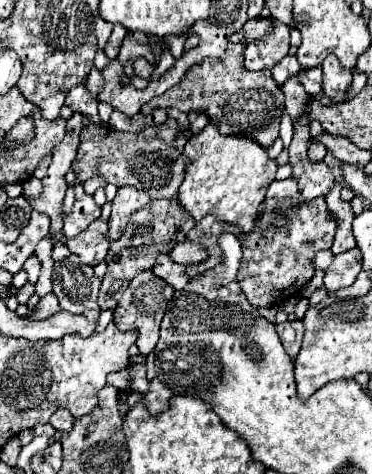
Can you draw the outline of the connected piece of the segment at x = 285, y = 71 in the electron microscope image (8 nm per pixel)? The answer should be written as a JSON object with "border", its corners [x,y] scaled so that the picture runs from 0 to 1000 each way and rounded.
{"border":[[[769,118],[742,143],[731,143],[731,165],[742,169],[747,181],[758,181],[763,169],[774,169],[774,165],[790,160],[790,156],[801,156],[806,148],[812,148],[812,139],[806,139],[806,131],[796,127],[796,118]]]}

